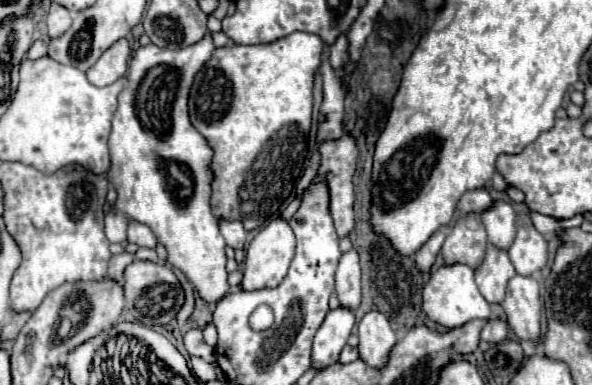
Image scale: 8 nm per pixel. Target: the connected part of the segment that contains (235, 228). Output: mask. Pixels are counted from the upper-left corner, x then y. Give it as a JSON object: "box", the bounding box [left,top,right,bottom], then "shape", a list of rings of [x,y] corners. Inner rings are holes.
{"box":[221,221,247,249],"shape":[[[221,221],[221,235],[225,237],[227,245],[237,249],[243,249],[245,239],[247,239],[247,231],[243,229],[241,221]]]}

